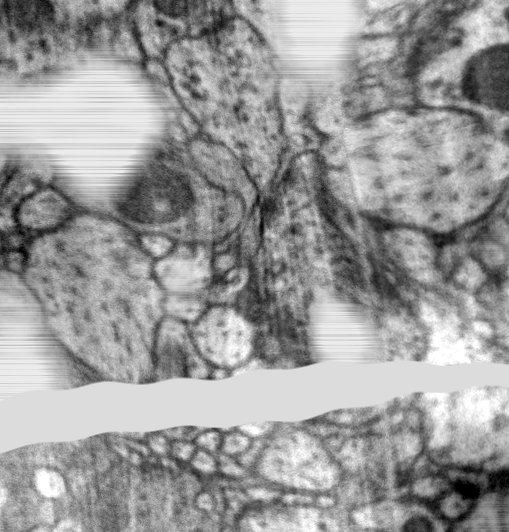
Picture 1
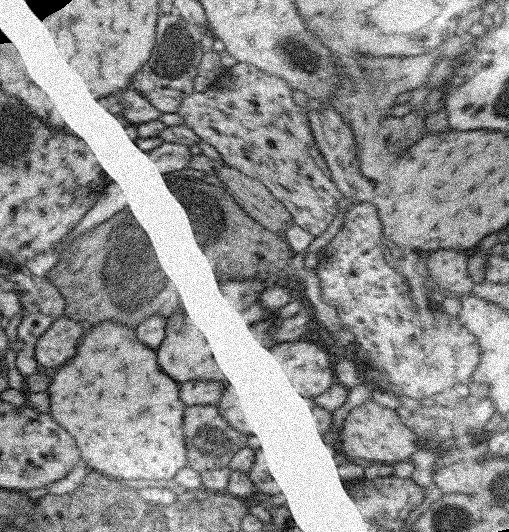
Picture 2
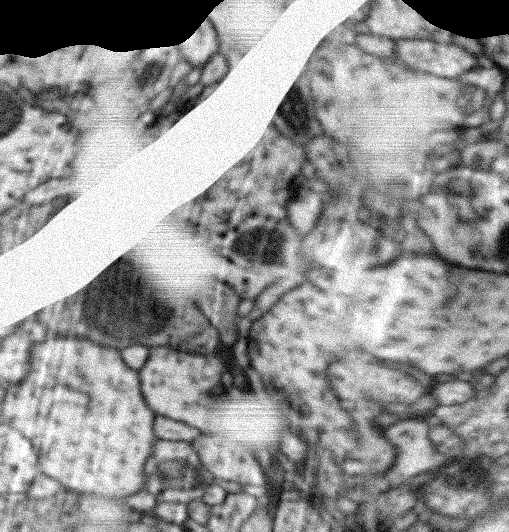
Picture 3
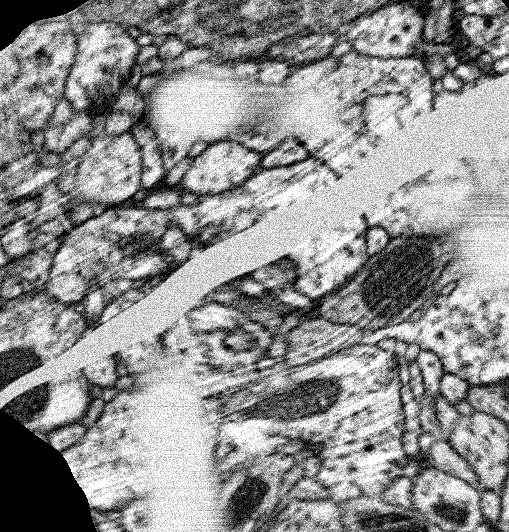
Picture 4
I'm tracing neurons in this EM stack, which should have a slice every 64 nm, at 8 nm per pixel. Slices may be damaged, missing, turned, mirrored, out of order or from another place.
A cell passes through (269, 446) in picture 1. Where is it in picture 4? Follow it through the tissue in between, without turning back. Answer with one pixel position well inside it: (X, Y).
(112, 172)

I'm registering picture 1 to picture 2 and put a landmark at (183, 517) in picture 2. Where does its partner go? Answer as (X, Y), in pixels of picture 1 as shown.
(145, 478)

